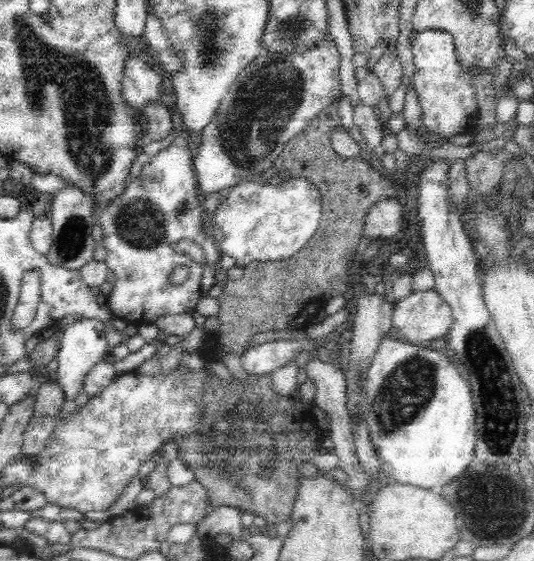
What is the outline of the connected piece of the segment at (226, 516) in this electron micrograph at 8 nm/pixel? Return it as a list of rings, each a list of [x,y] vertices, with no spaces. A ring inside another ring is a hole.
[[[232,506],[214,508],[214,512],[208,514],[198,524],[196,536],[200,536],[204,540],[204,538],[216,538],[218,534],[228,534],[228,536],[234,536],[234,540],[242,540],[240,516],[242,516],[242,512]]]

